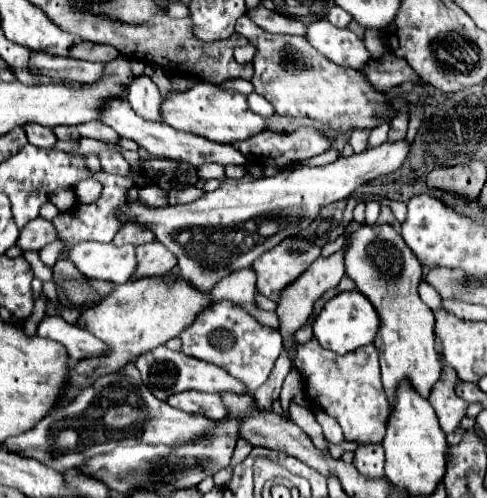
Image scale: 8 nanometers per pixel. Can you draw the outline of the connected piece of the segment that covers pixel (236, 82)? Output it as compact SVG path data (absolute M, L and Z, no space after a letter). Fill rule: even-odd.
M238 78L238 79L228 79L227 81L220 83L218 85L220 89L233 89L237 90L238 92L249 95L250 93L254 92L254 87L250 81Z

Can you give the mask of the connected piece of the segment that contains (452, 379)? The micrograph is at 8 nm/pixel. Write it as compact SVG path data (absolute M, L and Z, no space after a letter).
M444 363L444 373L438 379L438 383L432 387L430 397L428 397L430 405L434 407L434 411L438 415L438 421L440 421L440 427L444 433L452 433L458 427L458 423L464 417L466 407L468 407L468 403L462 401L454 393L456 379L458 379L458 375Z

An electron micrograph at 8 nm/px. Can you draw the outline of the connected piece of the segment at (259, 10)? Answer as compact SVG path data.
M264 5L248 9L246 15L258 27L262 27L264 31L270 31L270 33L288 33L288 35L304 35L306 33L306 25L304 23L300 23L300 21L296 21L292 17L268 11Z

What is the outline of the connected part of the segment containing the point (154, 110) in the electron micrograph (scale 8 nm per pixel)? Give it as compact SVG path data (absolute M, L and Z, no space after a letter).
M138 75L132 79L132 83L128 85L126 97L132 105L132 109L142 115L144 119L152 119L152 121L160 121L160 91L156 87L156 83L146 77L146 75Z

